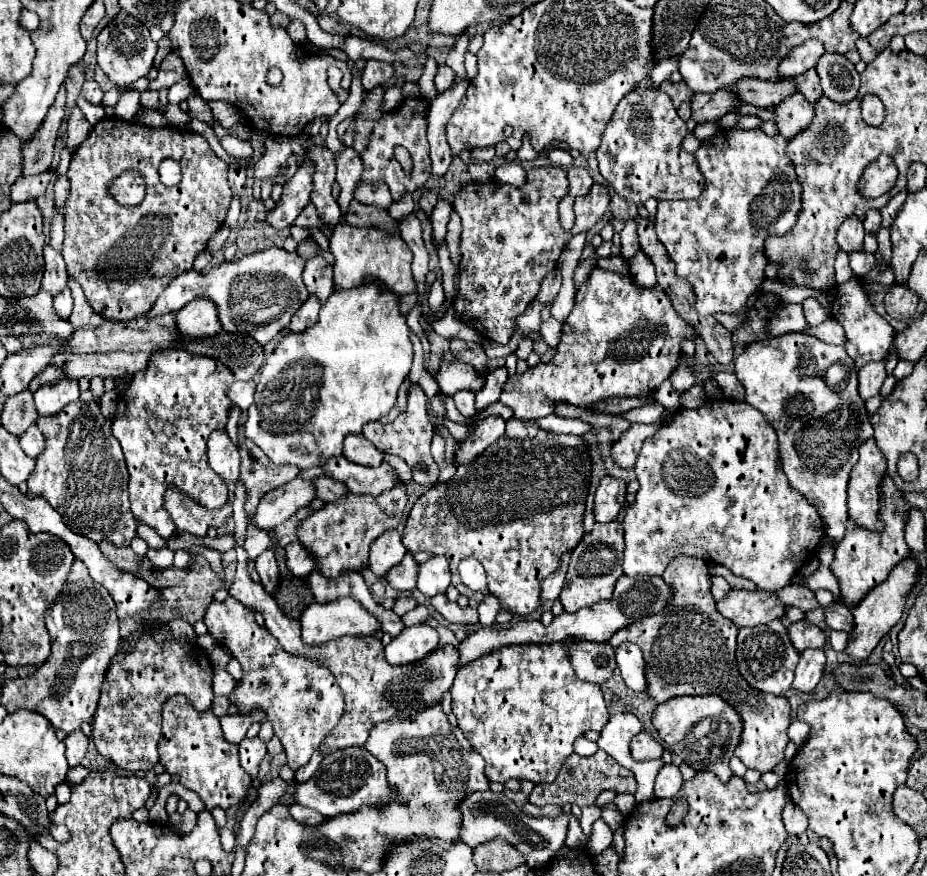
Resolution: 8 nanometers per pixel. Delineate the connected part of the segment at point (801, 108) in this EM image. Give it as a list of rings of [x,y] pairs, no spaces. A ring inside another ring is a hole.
[[[797,92],[785,98],[781,104],[777,104],[775,114],[777,114],[775,124],[779,128],[779,134],[791,140],[813,122],[815,108]]]

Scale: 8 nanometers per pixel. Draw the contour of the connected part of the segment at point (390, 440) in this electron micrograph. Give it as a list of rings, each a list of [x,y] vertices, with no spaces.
[[[415,382],[409,386],[407,394],[407,410],[401,412],[393,422],[383,424],[383,422],[369,422],[363,428],[363,436],[375,444],[375,448],[383,454],[397,454],[401,456],[409,468],[413,470],[413,480],[419,484],[437,484],[437,474],[439,466],[433,462],[429,446],[431,446],[431,436],[433,436],[433,426],[427,414],[427,396],[423,388]]]

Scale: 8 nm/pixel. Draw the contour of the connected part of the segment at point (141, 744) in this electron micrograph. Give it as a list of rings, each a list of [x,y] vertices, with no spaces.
[[[145,626],[137,646],[129,652],[119,650],[117,656],[111,660],[111,666],[105,674],[105,682],[101,688],[101,698],[99,706],[93,718],[93,742],[99,754],[119,768],[125,770],[153,770],[153,766],[159,762],[157,754],[157,742],[161,738],[161,708],[165,700],[173,694],[185,694],[197,710],[207,710],[209,704],[213,702],[213,690],[211,690],[211,680],[213,680],[213,668],[209,662],[209,656],[191,642],[169,642],[165,646],[157,646],[151,640],[153,626]]]

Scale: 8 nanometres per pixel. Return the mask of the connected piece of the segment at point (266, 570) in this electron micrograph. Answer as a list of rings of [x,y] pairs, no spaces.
[[[265,550],[263,554],[259,554],[255,558],[255,570],[261,578],[261,584],[267,592],[273,592],[277,582],[279,582],[279,568],[277,568],[277,562],[275,562],[275,554],[273,550]]]

